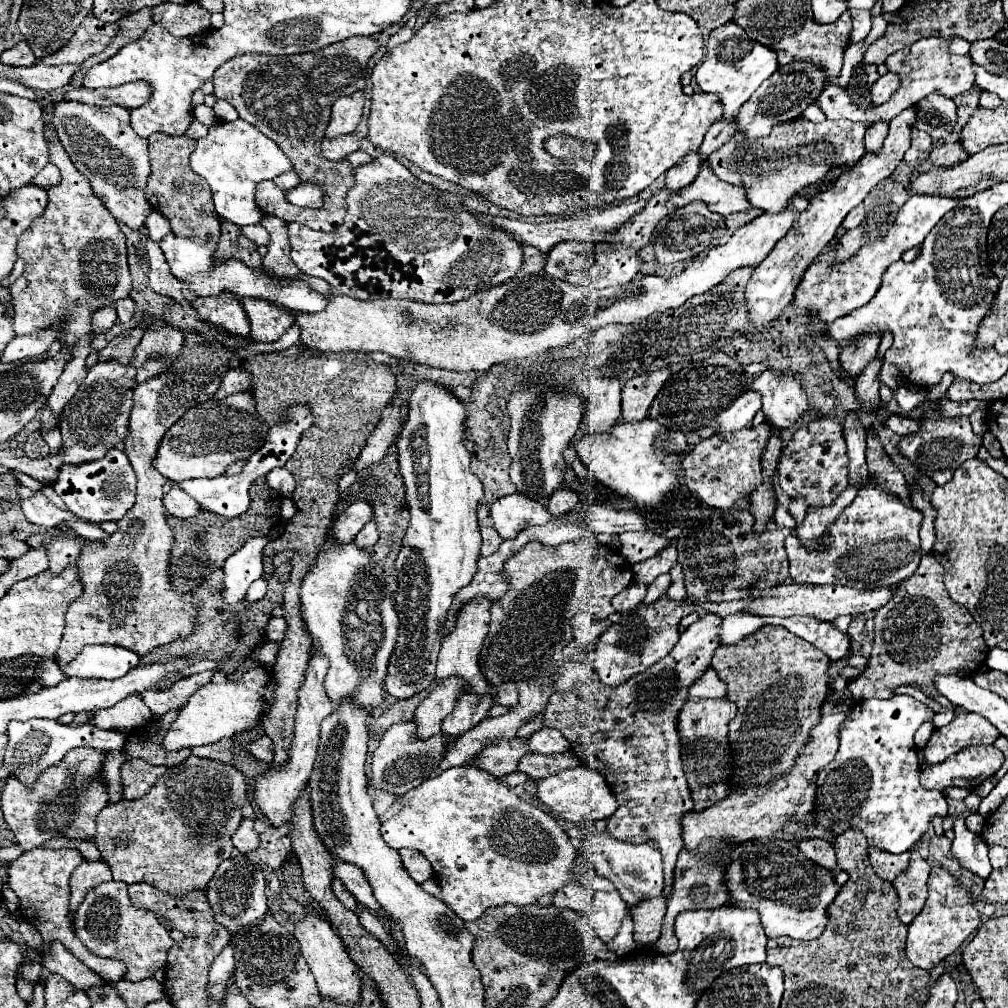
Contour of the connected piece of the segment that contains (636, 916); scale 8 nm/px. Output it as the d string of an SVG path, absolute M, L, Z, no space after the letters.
M663 897L645 899L633 907L633 939L639 947L651 947L659 939L665 907Z

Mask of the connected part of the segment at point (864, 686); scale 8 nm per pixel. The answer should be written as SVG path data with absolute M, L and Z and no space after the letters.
M925 555L913 577L901 583L901 591L881 611L875 611L875 641L869 667L857 681L849 683L849 691L855 701L871 697L889 699L897 687L917 683L927 697L933 697L937 695L933 675L955 673L969 677L985 661L987 651L981 625L975 623L963 605L949 597L943 585L941 563Z

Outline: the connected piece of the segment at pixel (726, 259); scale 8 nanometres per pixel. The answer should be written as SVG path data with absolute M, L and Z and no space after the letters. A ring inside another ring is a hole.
M783 209L779 213L763 213L751 223L737 229L727 243L713 247L703 259L697 257L689 263L689 267L671 279L663 279L657 275L649 277L637 277L625 285L609 287L609 289L583 289L571 283L565 283L561 279L553 279L545 273L539 275L527 275L527 277L515 277L499 287L493 287L489 291L481 291L471 295L465 301L449 303L449 305L425 305L415 301L397 301L397 299L371 299L371 301L359 301L347 295L329 297L329 307L321 313L313 315L297 315L297 325L301 327L301 343L305 343L309 349L317 351L385 351L397 359L409 357L413 363L427 365L427 367L439 367L439 369L451 369L451 371L487 371L495 363L505 361L523 361L529 357L535 357L547 349L553 347L565 347L567 343L583 337L583 333L593 333L605 325L621 323L621 325L633 325L643 319L653 317L659 311L681 307L689 297L699 295L721 283L729 271L735 271L739 267L757 267L775 247L775 243L791 229L795 221L795 213L791 209ZM405 315L411 315L413 321L409 321Z

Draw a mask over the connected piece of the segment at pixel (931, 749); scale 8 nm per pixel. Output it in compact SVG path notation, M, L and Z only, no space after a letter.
M959 713L949 725L935 729L921 751L925 751L927 763L935 765L963 747L993 745L999 735L1001 733L977 713Z

